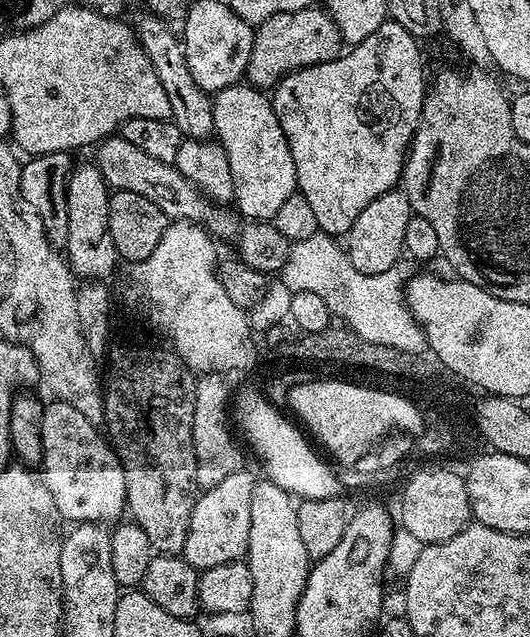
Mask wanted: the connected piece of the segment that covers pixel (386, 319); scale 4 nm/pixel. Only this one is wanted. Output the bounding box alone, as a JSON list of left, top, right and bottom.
[281,231,428,355]

